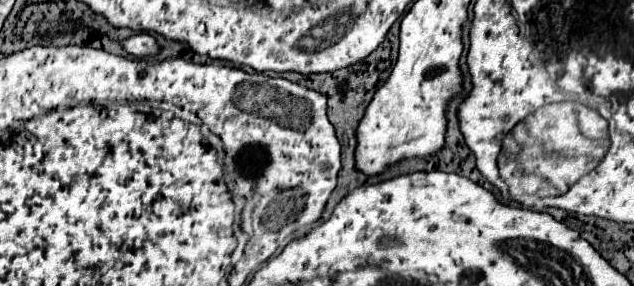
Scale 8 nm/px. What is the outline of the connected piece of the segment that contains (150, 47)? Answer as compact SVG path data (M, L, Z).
M136 33L136 35L132 35L132 37L128 37L128 39L124 39L122 43L122 49L126 51L126 53L130 53L130 55L134 55L134 57L146 57L146 55L156 55L158 53L158 45L156 45L156 41L154 41L154 37L150 37L150 35L146 35L146 33Z

